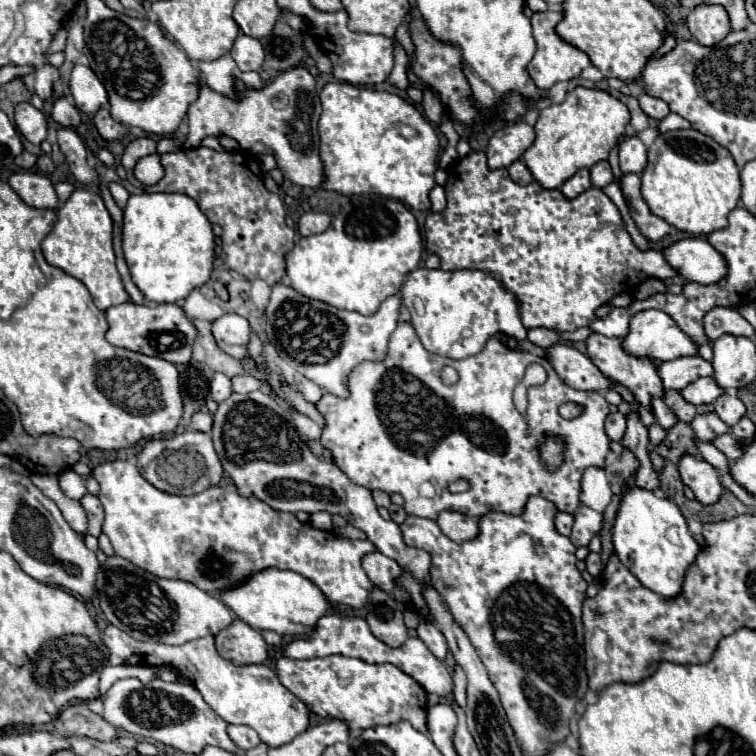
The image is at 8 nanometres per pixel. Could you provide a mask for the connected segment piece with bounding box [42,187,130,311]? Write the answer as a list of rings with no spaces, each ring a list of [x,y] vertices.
[[[80,187],[58,209],[58,221],[56,221],[54,229],[42,241],[42,253],[44,253],[46,261],[54,267],[64,269],[72,277],[80,279],[88,287],[96,307],[102,311],[106,311],[112,305],[126,303],[130,299],[130,295],[124,289],[122,277],[116,269],[112,233],[114,233],[114,221],[106,209],[102,197],[96,191]]]

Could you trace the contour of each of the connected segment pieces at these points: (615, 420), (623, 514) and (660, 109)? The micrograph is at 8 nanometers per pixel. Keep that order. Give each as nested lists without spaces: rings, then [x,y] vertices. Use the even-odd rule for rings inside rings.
[[[616,411],[616,413],[610,413],[608,419],[606,419],[606,433],[612,441],[622,441],[624,433],[626,433],[626,417]]]
[[[638,485],[630,487],[622,497],[614,527],[614,549],[622,565],[648,589],[662,597],[676,597],[682,587],[684,571],[698,553],[698,543],[688,531],[686,519],[678,505],[668,499],[656,497],[652,491]]]
[[[644,93],[644,95],[640,95],[640,107],[642,107],[642,111],[648,115],[648,117],[654,117],[654,119],[664,119],[668,113],[670,113],[670,107],[668,107],[668,103],[664,103],[662,99],[656,99],[656,97],[652,97],[652,95],[648,95],[648,93]]]

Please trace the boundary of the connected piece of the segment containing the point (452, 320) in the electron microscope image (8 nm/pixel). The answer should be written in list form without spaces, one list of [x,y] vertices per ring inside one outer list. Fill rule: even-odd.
[[[418,267],[408,273],[400,293],[412,315],[412,325],[420,341],[424,341],[424,347],[430,353],[440,357],[466,359],[478,355],[484,349],[484,343],[496,333],[504,333],[516,341],[526,339],[516,295],[512,295],[500,279],[488,275],[488,271],[444,271]]]

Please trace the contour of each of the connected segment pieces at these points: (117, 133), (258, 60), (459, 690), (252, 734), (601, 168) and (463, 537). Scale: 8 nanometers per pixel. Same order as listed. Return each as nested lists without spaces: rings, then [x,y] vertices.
[[[102,107],[94,115],[94,123],[96,123],[96,129],[98,129],[100,137],[106,139],[106,141],[118,141],[118,139],[122,139],[126,135],[126,125],[112,119],[112,115],[110,115],[110,111],[106,107]]]
[[[238,35],[230,55],[234,57],[240,71],[260,71],[264,63],[264,49],[258,39],[252,39],[248,35]]]
[[[456,665],[456,669],[454,669],[454,691],[452,691],[452,699],[454,699],[454,703],[458,705],[458,707],[462,707],[464,709],[464,703],[466,703],[466,675],[464,675],[464,671]]]
[[[228,725],[228,735],[242,751],[248,751],[260,743],[258,733],[248,725]]]
[[[600,161],[590,169],[590,179],[594,187],[606,187],[612,181],[612,171],[608,161]]]
[[[442,511],[436,523],[442,529],[442,533],[448,535],[452,541],[468,541],[474,539],[478,533],[478,519],[456,511]]]

